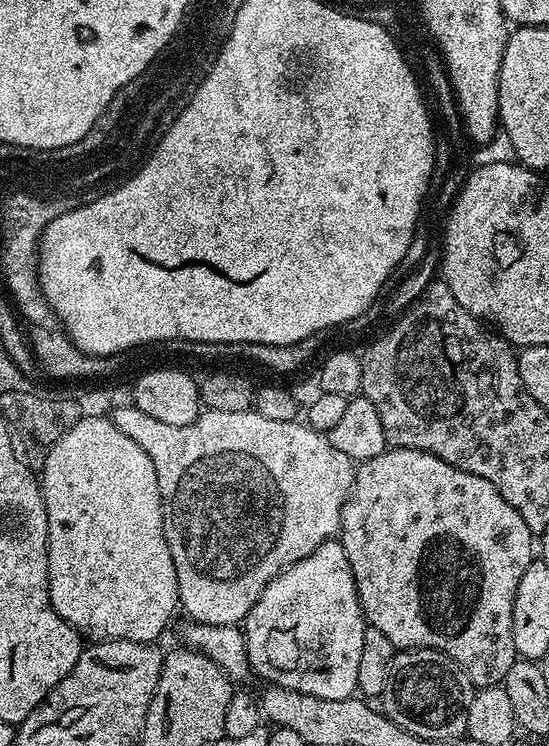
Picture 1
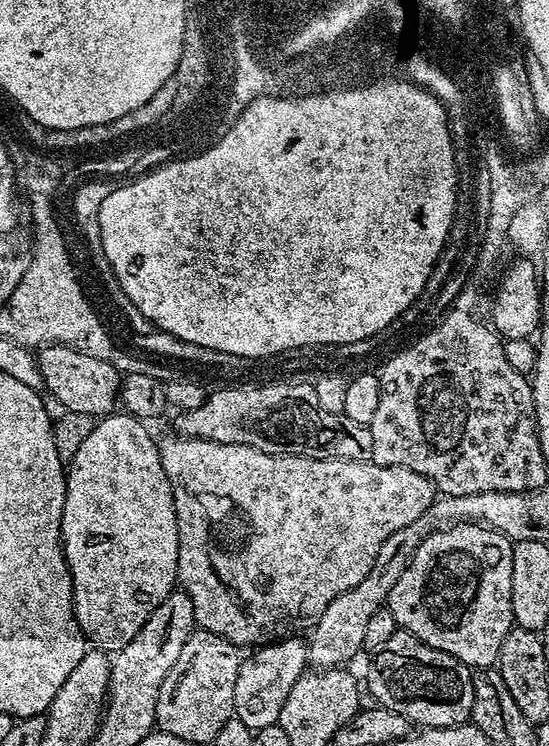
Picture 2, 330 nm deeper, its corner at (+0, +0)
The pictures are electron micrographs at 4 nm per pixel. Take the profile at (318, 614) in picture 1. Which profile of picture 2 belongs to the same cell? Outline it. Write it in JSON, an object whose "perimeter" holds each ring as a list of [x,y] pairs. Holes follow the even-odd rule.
{"perimeter":[[[281,638],[257,647],[253,656],[245,655],[240,661],[238,682],[234,682],[235,719],[246,722],[250,729],[265,728],[279,721],[282,706],[294,690],[294,682],[309,667],[308,645],[300,638]]]}

